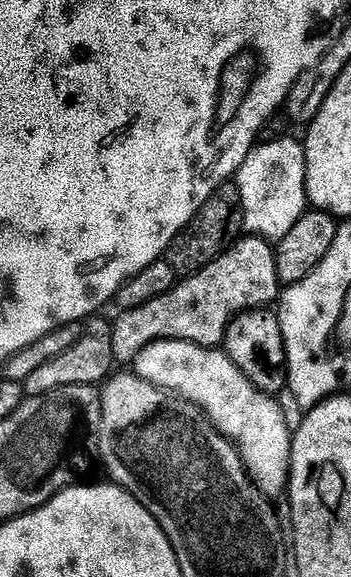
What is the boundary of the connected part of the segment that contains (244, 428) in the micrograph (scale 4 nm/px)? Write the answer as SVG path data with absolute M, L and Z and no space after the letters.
M204 348L204 354L206 356L180 356L184 358L182 362L172 360L172 376L166 380L165 389L178 388L190 399L205 404L207 412L218 420L222 430L239 440L242 452L246 455L244 466L258 491L280 488L286 492L290 483L290 444L284 444L280 426L288 419L287 413L282 412L273 395L260 392L250 384L225 351Z

